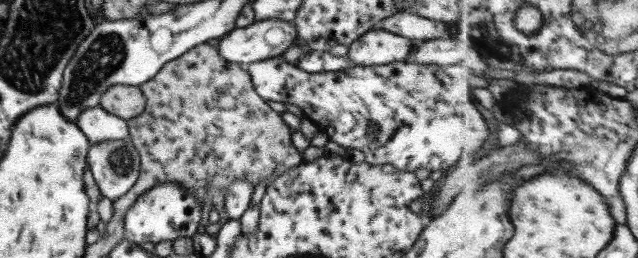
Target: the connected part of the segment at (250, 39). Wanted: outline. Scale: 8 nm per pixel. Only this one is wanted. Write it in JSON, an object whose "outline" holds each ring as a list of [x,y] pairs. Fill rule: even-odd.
{"outline":[[[276,19],[252,22],[243,28],[235,27],[219,40],[219,56],[245,67],[281,55],[297,40],[292,23]]]}

